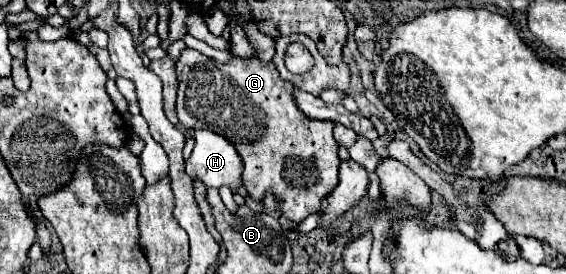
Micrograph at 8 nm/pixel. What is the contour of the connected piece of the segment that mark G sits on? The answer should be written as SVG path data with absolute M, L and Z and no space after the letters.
M184 49L176 63L178 73L178 119L188 129L212 129L226 135L244 161L242 183L254 201L262 201L270 191L278 203L280 213L292 221L304 221L308 215L322 209L322 199L336 187L338 181L338 143L332 137L332 121L308 119L300 113L292 99L292 85L280 79L274 63L260 59L240 61L232 57L228 63L218 63L196 49Z

